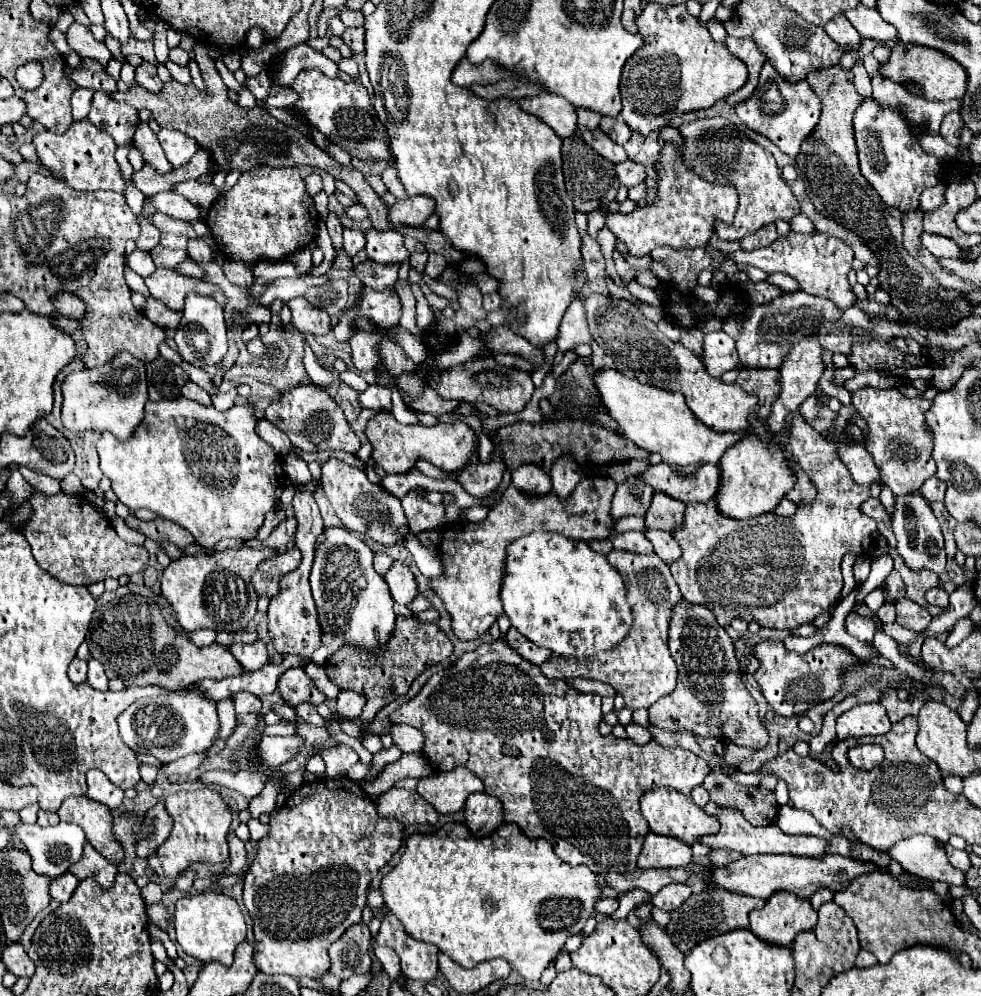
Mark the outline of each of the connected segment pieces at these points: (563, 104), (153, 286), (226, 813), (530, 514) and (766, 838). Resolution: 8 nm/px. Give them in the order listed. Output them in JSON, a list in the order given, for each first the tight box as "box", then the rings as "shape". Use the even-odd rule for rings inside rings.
[{"box":[518,94,576,138],"shape":[[[538,94],[518,100],[518,104],[528,112],[544,120],[558,136],[566,138],[576,132],[576,108],[556,94]]]},{"box":[144,268,222,312],"shape":[[[156,268],[152,276],[144,278],[144,282],[156,300],[162,300],[170,310],[176,312],[184,308],[184,298],[188,296],[188,292],[198,292],[212,297],[214,292],[222,293],[220,287],[214,283],[194,280],[170,268]]]},{"box":[148,788,232,880],"shape":[[[212,788],[176,792],[166,796],[168,814],[174,818],[174,830],[170,838],[158,848],[154,856],[148,858],[148,866],[156,872],[156,876],[166,880],[176,880],[188,864],[192,862],[226,862],[228,860],[228,844],[226,832],[230,828],[232,816],[220,794]]]},{"box":[428,478,616,640],"shape":[[[582,478],[580,484],[570,494],[570,498],[564,502],[560,502],[554,494],[546,494],[542,498],[524,496],[520,490],[510,486],[504,492],[502,500],[488,510],[488,516],[482,522],[466,522],[466,524],[458,522],[458,524],[446,526],[440,540],[440,560],[442,560],[444,574],[438,578],[430,578],[428,586],[442,598],[444,608],[450,614],[450,626],[456,638],[460,640],[480,638],[502,614],[500,584],[504,574],[504,554],[506,554],[506,546],[512,544],[512,540],[530,532],[558,532],[558,534],[566,534],[568,538],[584,540],[584,542],[590,542],[594,538],[604,540],[612,534],[612,526],[614,526],[614,520],[610,518],[610,504],[612,504],[614,492],[616,492],[616,484],[612,478]]]},{"box":[700,804,828,858],"shape":[[[712,804],[712,814],[716,814],[716,810],[718,810],[718,820],[720,820],[720,832],[716,836],[700,838],[700,842],[710,846],[710,848],[736,850],[736,852],[740,852],[744,856],[752,856],[752,854],[792,854],[792,856],[804,856],[804,858],[820,858],[820,856],[828,854],[828,842],[822,840],[822,838],[816,838],[816,836],[790,836],[790,834],[784,834],[776,824],[770,824],[770,826],[764,826],[764,828],[754,828],[736,810],[716,808]]]}]

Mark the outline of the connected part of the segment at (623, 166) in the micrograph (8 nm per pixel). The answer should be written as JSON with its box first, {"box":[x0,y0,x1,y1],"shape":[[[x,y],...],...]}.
{"box":[616,160,646,188],"shape":[[[626,160],[626,162],[620,162],[616,166],[616,176],[618,176],[618,180],[620,180],[622,186],[632,188],[632,186],[638,186],[638,184],[644,182],[646,170],[644,170],[642,164],[636,164],[632,160]]]}

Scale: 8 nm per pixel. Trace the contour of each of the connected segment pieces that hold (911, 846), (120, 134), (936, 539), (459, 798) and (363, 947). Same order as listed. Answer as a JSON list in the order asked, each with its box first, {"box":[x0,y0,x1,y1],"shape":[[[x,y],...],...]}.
[{"box":[888,836,964,884],"shape":[[[912,836],[888,848],[888,856],[896,860],[908,874],[924,880],[940,880],[946,884],[964,884],[964,874],[950,866],[944,846],[932,836]]]},{"box":[88,92,138,146],"shape":[[[94,92],[92,110],[88,114],[88,120],[96,128],[108,132],[116,140],[116,144],[122,146],[136,132],[138,112],[128,104],[108,98],[104,92]]]},{"box":[892,492,946,574],"shape":[[[920,492],[896,498],[892,528],[894,528],[896,538],[898,538],[896,548],[900,548],[900,550],[904,548],[904,554],[900,552],[900,556],[904,558],[904,564],[910,570],[914,570],[914,572],[932,570],[936,574],[946,570],[946,550],[944,550],[944,538],[942,538],[942,532],[940,532],[940,524],[936,520],[936,516],[932,514],[930,504],[922,498]]]},{"box":[416,766,484,814],"shape":[[[458,766],[452,772],[438,772],[420,778],[416,790],[438,814],[454,814],[464,808],[470,794],[482,792],[484,784],[464,766]]]},{"box":[330,922,372,978],"shape":[[[364,922],[354,924],[330,946],[332,968],[330,974],[338,978],[350,978],[354,974],[366,974],[372,964],[370,944],[372,936]]]}]

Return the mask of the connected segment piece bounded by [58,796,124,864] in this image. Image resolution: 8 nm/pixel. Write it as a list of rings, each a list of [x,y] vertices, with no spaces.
[[[70,796],[62,802],[58,816],[62,822],[78,824],[86,840],[110,862],[118,864],[124,860],[122,848],[116,844],[112,836],[112,814],[106,806],[96,804],[86,796]]]

